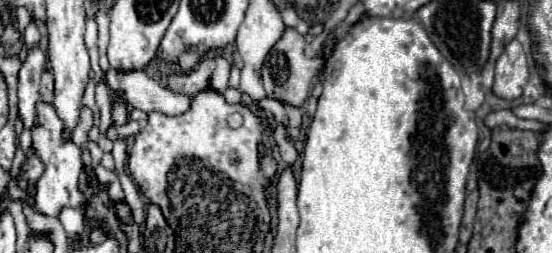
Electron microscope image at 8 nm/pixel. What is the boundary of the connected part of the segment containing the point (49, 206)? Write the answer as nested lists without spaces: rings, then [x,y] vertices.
[[[40,101],[36,107],[36,119],[32,127],[32,147],[44,163],[44,173],[36,181],[36,209],[48,217],[58,217],[62,207],[80,207],[84,203],[84,195],[78,191],[82,153],[72,141],[64,143],[60,139],[60,133],[62,133],[62,121],[58,119],[54,107],[50,103]]]

